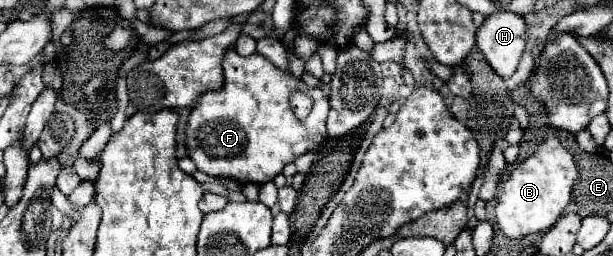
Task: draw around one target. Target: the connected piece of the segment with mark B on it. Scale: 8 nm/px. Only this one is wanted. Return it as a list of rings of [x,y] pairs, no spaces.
[[[540,144],[536,156],[520,162],[510,178],[501,183],[495,206],[498,227],[508,238],[522,238],[532,232],[546,232],[556,224],[570,202],[572,186],[578,178],[578,168],[572,154],[558,144]]]

